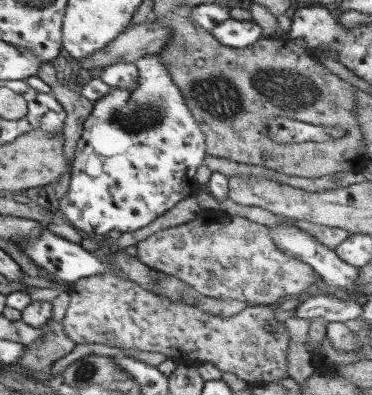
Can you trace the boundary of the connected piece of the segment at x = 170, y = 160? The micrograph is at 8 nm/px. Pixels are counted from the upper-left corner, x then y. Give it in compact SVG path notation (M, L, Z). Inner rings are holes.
M147 54L147 56L143 56L135 61L135 65L138 67L140 73L139 79L136 81L138 83L136 89L119 89L118 87L113 87L103 99L98 99L93 102L92 111L84 122L81 140L77 142L77 147L74 152L75 158L72 163L69 190L67 194L65 194L65 198L59 200L60 211L65 215L65 219L79 231L83 231L86 236L95 235L97 233L107 234L113 231L113 229L118 229L121 232L143 229L143 227L147 227L149 223L155 221L157 217L177 205L181 199L185 199L185 197L193 195L198 191L199 183L196 178L196 169L203 163L203 159L206 156L205 136L199 129L198 123L192 116L190 109L187 107L182 92L177 85L173 83L168 69L166 69L164 63L161 61L161 56L158 54Z

